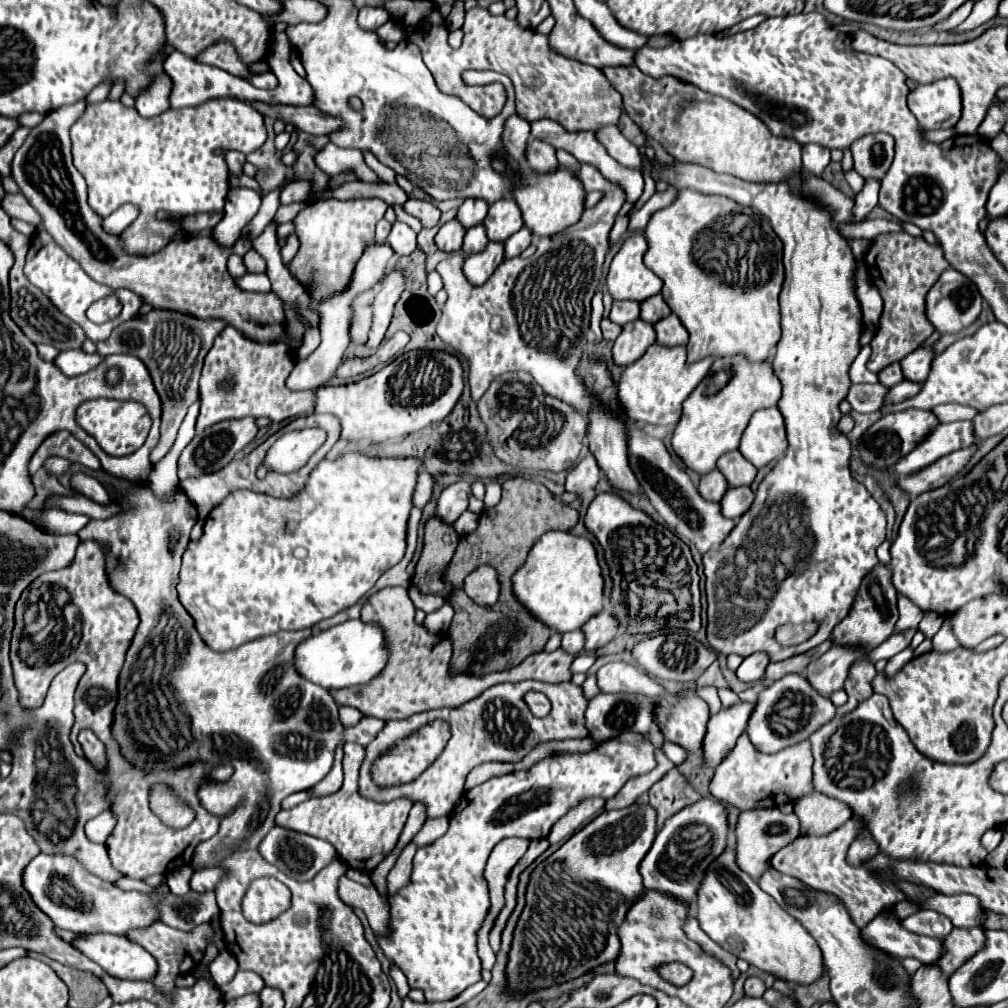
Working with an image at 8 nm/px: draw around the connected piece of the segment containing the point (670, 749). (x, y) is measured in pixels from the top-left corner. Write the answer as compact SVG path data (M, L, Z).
M666 741L666 743L664 743L664 751L666 751L666 757L668 757L676 767L682 765L684 759L686 759L686 751L682 751L682 747L678 747L676 743Z

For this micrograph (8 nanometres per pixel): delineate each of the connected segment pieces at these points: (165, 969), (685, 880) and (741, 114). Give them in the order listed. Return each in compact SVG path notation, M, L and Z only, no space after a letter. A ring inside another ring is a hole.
M154 923L152 927L148 929L142 929L142 931L130 931L128 933L130 939L138 941L150 955L156 957L158 961L158 985L162 987L162 991L170 991L174 987L174 981L178 977L178 973L184 973L188 971L192 965L192 959L186 957L186 955L194 955L194 959L202 959L204 957L204 951L208 947L208 937L216 943L218 949L224 947L222 939L216 935L216 929L214 929L214 923L206 923L206 925L200 925L196 927L192 933L184 933L184 931L178 931L178 929L172 929L172 927L166 927L164 923ZM184 959L184 961L182 961ZM180 963L182 963L182 971L180 971Z
M700 799L670 817L654 839L654 845L640 863L644 887L678 897L688 907L696 901L696 891L706 875L708 865L726 849L728 807L714 799Z
M634 65L604 67L602 73L622 93L624 111L630 119L680 163L698 163L716 173L730 173L738 179L758 183L784 181L802 169L800 143L770 135L758 117L728 99L698 91L698 87L680 83L674 77L652 79Z

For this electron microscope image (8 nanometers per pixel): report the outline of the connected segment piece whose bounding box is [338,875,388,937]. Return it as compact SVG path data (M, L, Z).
M344 875L340 879L338 895L350 907L360 907L366 913L368 923L376 935L384 937L384 933L388 933L388 899L382 897L374 885L360 885Z

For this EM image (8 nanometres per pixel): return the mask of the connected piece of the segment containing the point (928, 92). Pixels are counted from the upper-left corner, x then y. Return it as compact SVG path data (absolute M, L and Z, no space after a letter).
M946 77L908 93L908 109L924 129L950 129L962 115L960 85Z

